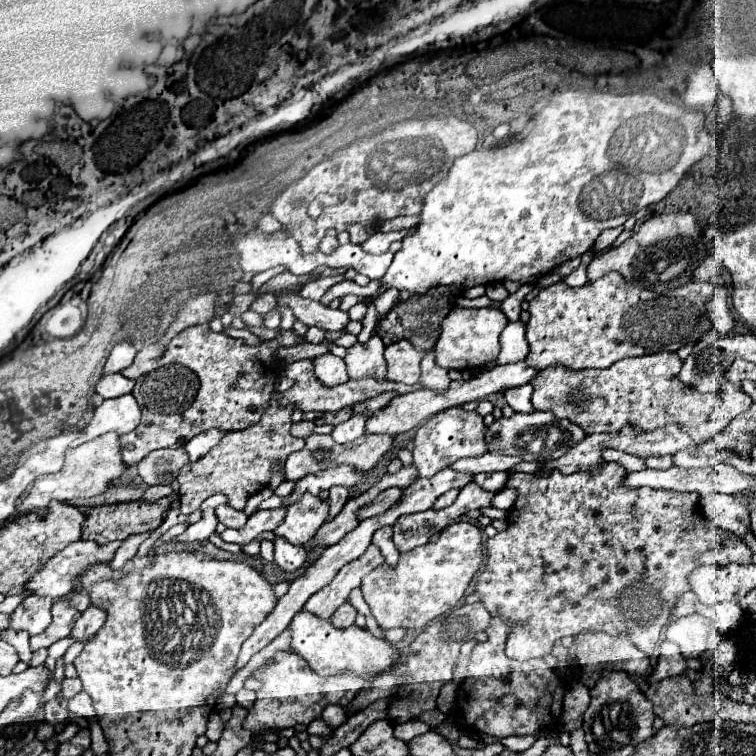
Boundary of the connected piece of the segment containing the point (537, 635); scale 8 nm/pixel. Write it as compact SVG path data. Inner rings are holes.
M604 462L604 468L596 474L590 472L576 472L570 476L560 474L558 470L554 470L550 476L542 478L536 474L524 474L524 472L514 472L508 478L508 488L514 488L518 492L516 502L512 506L512 510L506 516L508 528L504 532L498 532L496 536L488 538L486 542L486 566L480 572L476 586L474 586L474 594L480 596L480 602L486 606L486 610L492 616L502 616L508 622L512 622L514 626L508 632L508 640L506 640L506 656L514 658L514 660L530 660L530 658L540 658L546 656L548 652L552 652L552 644L554 640L560 640L564 636L576 636L580 632L588 632L588 630L600 630L606 634L626 634L630 638L632 644L636 644L636 648L640 648L644 654L648 656L656 656L656 648L660 642L660 632L662 628L672 620L672 610L678 602L678 596L690 590L688 584L688 576L692 574L694 568L698 568L698 558L712 549L717 550L716 566L726 566L731 563L750 564L752 562L752 552L743 543L742 539L737 535L723 531L713 522L706 520L704 516L700 516L700 506L698 506L698 494L682 494L682 492L672 492L672 490L654 490L654 488L636 488L636 490L628 490L622 486L622 476L626 474L626 470L616 464L616 462Z

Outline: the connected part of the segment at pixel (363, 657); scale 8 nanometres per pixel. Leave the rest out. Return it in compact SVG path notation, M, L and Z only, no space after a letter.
M306 610L296 612L296 618L292 618L290 652L302 656L318 676L332 676L344 672L354 672L360 676L378 674L388 670L396 660L396 648L388 640L380 640L368 630L358 628L356 624L350 628L336 628L330 620L312 616L312 612Z

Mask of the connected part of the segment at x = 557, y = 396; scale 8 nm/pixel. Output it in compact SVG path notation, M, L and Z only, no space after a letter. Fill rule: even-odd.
M676 352L624 358L604 370L566 370L564 366L550 366L540 370L532 382L532 404L536 410L550 410L556 418L572 420L588 434L618 432L628 424L640 432L678 424L696 442L710 440L726 428L734 416L752 406L752 398L740 386L730 384L724 378L718 394L698 394L678 380L678 372L680 358Z

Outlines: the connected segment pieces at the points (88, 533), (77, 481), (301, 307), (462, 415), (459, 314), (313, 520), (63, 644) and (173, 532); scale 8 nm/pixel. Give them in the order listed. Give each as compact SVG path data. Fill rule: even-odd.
M172 492L170 496L164 496L156 502L122 502L122 504L104 504L104 506L88 508L82 538L94 540L98 544L106 544L106 542L112 542L112 540L124 540L132 534L152 532L160 526L162 514L172 508L174 500L180 500L180 492Z
M112 432L112 434L104 434L100 438L94 438L74 450L68 450L62 470L56 474L40 476L34 482L28 496L24 498L22 506L24 508L38 508L38 506L46 506L50 500L70 502L74 498L92 498L92 496L104 492L112 480L120 478L126 472L126 466L120 456L120 442L118 440L120 440L118 434Z
M276 290L274 294L278 296L280 306L290 306L294 316L308 326L318 326L324 330L344 330L346 324L350 322L348 312L322 306L320 302L314 302L314 300L306 300L296 292Z
M448 408L432 416L424 426L418 428L414 440L414 466L418 468L418 478L430 478L438 470L454 464L458 458L480 456L482 452L488 452L484 430L486 426L482 422L482 416L478 416L476 412L464 412L462 408Z
M452 308L440 322L440 336L434 344L436 364L446 370L476 370L492 362L500 352L500 334L506 324L504 312L496 308Z
M304 494L298 502L286 508L284 522L274 530L276 536L286 538L290 544L308 542L328 516L328 504L318 496Z
M68 636L68 638L64 638L64 640L58 640L56 644L52 644L50 648L48 648L48 660L46 660L46 668L48 668L48 672L50 674L54 674L54 670L56 670L56 662L64 656L64 652L72 646L76 642L76 638L72 638L72 636Z
M177 524L173 527L171 527L164 535L162 535L162 537L159 540L157 540L157 542L150 549L148 554L150 554L150 556L153 557L154 554L156 554L158 547L161 544L169 541L171 538L181 535L187 527L188 527L187 524L186 525L185 524Z

